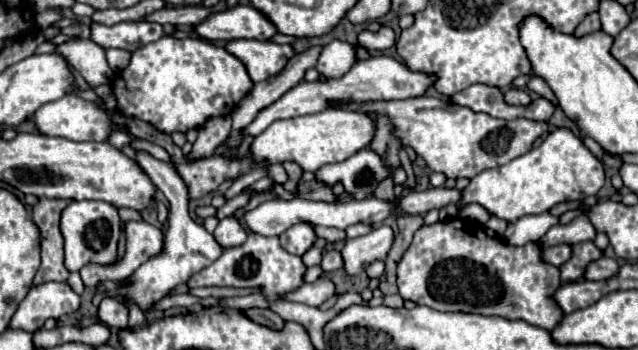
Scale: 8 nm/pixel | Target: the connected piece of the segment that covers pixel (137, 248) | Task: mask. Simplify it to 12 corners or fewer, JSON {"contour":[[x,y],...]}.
{"contour":[[148,222],[126,224],[126,254],[120,264],[88,264],[86,286],[124,280],[158,256],[164,234]]}

